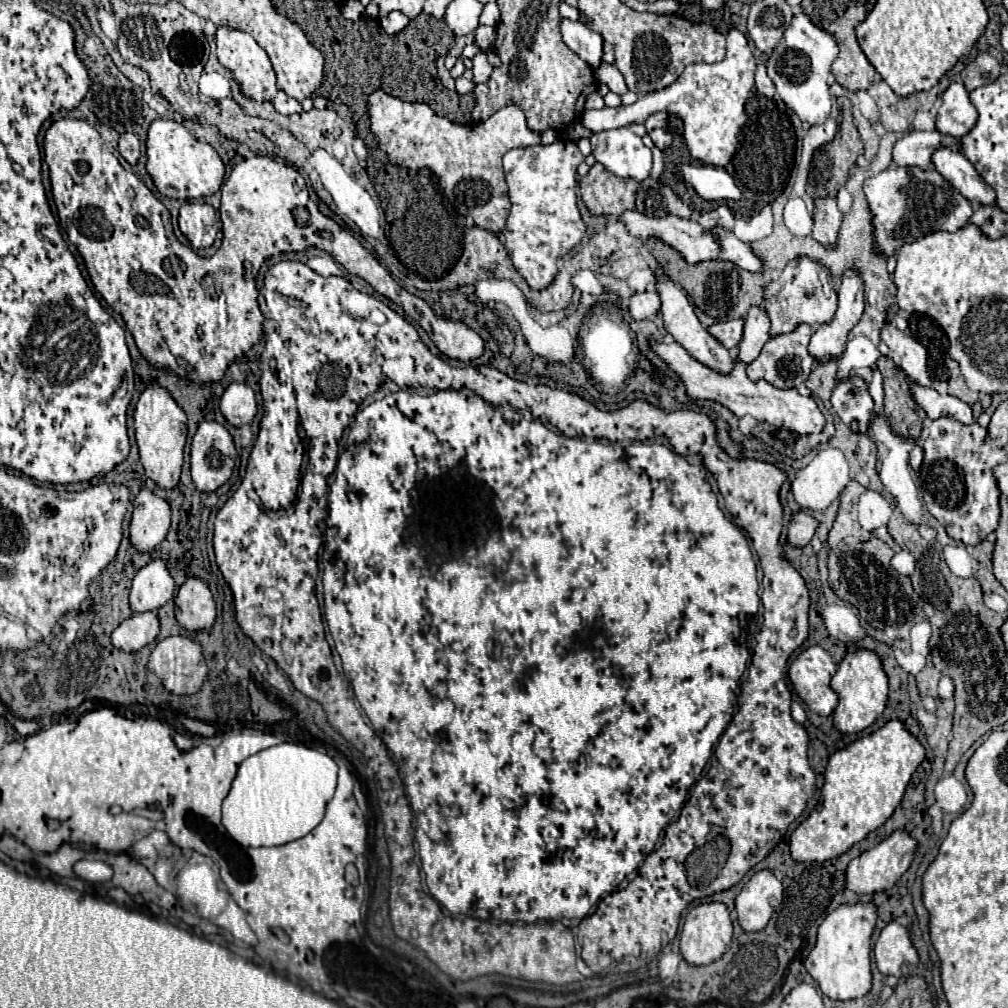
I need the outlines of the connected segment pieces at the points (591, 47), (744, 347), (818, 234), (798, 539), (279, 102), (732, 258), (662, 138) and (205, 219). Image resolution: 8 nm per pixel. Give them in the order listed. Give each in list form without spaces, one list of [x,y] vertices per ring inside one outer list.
[[[561,20],[561,34],[563,42],[577,52],[593,70],[597,70],[603,62],[603,38],[585,28],[581,22],[571,22],[571,20]]]
[[[753,306],[747,314],[747,320],[745,320],[745,330],[743,330],[743,340],[739,344],[739,356],[737,360],[749,364],[753,362],[763,344],[769,340],[769,316],[767,316],[767,310],[763,306]]]
[[[825,196],[815,200],[815,212],[813,212],[813,238],[825,246],[831,246],[833,240],[837,240],[839,224],[841,224],[841,210],[837,208],[837,198]]]
[[[799,510],[797,514],[793,514],[791,526],[789,526],[789,542],[793,546],[805,546],[813,538],[817,526],[819,522],[811,514]]]
[[[283,90],[277,92],[277,96],[273,98],[273,106],[277,112],[281,114],[295,114],[295,112],[301,112],[301,104],[297,100],[293,100],[291,96],[287,96]]]
[[[713,226],[713,228],[709,228],[709,232],[719,244],[719,250],[721,250],[719,258],[721,260],[729,260],[729,262],[737,264],[739,268],[755,272],[755,274],[763,272],[763,260],[755,254],[751,244],[741,242],[731,230],[727,230],[723,226]]]
[[[655,128],[653,132],[649,132],[649,136],[659,150],[665,150],[671,146],[671,134],[665,128]]]
[[[185,202],[179,210],[179,228],[193,248],[207,248],[217,236],[217,214],[205,202]]]

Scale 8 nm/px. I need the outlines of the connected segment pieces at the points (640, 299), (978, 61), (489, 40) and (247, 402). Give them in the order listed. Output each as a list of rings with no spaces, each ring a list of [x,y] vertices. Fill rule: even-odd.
[[[641,292],[641,294],[633,294],[631,302],[629,302],[629,312],[633,316],[633,320],[645,320],[645,318],[653,318],[661,308],[661,298],[657,292]]]
[[[981,52],[975,60],[971,60],[963,68],[961,78],[963,78],[963,84],[967,86],[967,90],[975,90],[979,86],[995,82],[995,78],[999,74],[1001,74],[1001,62],[995,56],[991,56],[989,52]]]
[[[479,26],[477,30],[475,30],[475,44],[483,50],[483,52],[487,52],[491,46],[493,46],[493,40],[496,40],[496,29],[491,26]]]
[[[233,382],[225,388],[219,408],[225,416],[225,420],[233,426],[249,424],[257,412],[257,402],[255,402],[255,392],[249,384],[245,382]]]

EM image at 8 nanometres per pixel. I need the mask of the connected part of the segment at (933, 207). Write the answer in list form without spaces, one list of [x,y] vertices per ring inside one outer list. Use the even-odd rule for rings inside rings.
[[[887,168],[865,180],[863,190],[873,208],[877,248],[881,248],[885,256],[891,256],[901,244],[917,240],[917,236],[923,236],[925,232],[955,232],[965,226],[973,214],[971,202],[965,200],[935,168],[927,172],[919,168]]]

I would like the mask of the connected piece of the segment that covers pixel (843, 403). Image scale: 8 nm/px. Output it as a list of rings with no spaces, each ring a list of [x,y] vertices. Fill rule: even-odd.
[[[849,376],[837,382],[831,392],[831,404],[843,424],[853,428],[857,434],[867,434],[869,424],[879,418],[875,402],[869,394],[869,386],[859,376]]]

